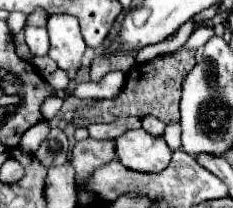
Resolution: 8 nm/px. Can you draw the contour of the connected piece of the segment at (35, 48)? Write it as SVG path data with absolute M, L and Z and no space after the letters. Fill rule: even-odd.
M25 26L25 42L33 56L45 56L49 50L49 36L45 26Z

